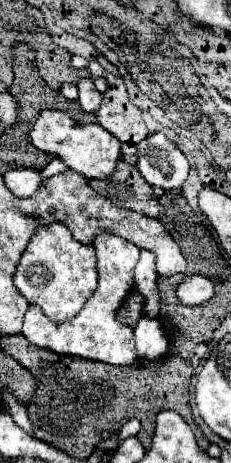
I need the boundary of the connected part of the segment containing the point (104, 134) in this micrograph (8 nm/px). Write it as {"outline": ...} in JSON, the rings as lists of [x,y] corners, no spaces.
{"outline":[[[47,109],[39,115],[39,119],[35,121],[35,127],[31,131],[31,143],[41,151],[49,151],[49,149],[53,151],[53,147],[63,147],[65,151],[69,149],[73,153],[79,153],[79,155],[59,155],[59,157],[69,165],[69,169],[73,169],[89,179],[93,179],[93,177],[103,179],[103,177],[111,175],[111,171],[115,171],[115,167],[121,159],[121,143],[119,143],[119,139],[115,139],[115,135],[111,135],[97,123],[79,125],[65,111],[55,111],[55,109]]]}

